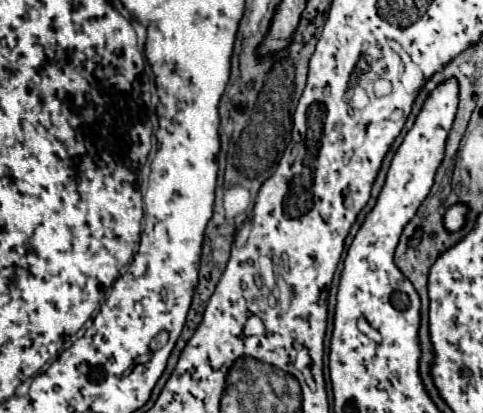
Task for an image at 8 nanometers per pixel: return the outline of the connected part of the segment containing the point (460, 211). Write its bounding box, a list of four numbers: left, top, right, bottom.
[444,205,466,231]

